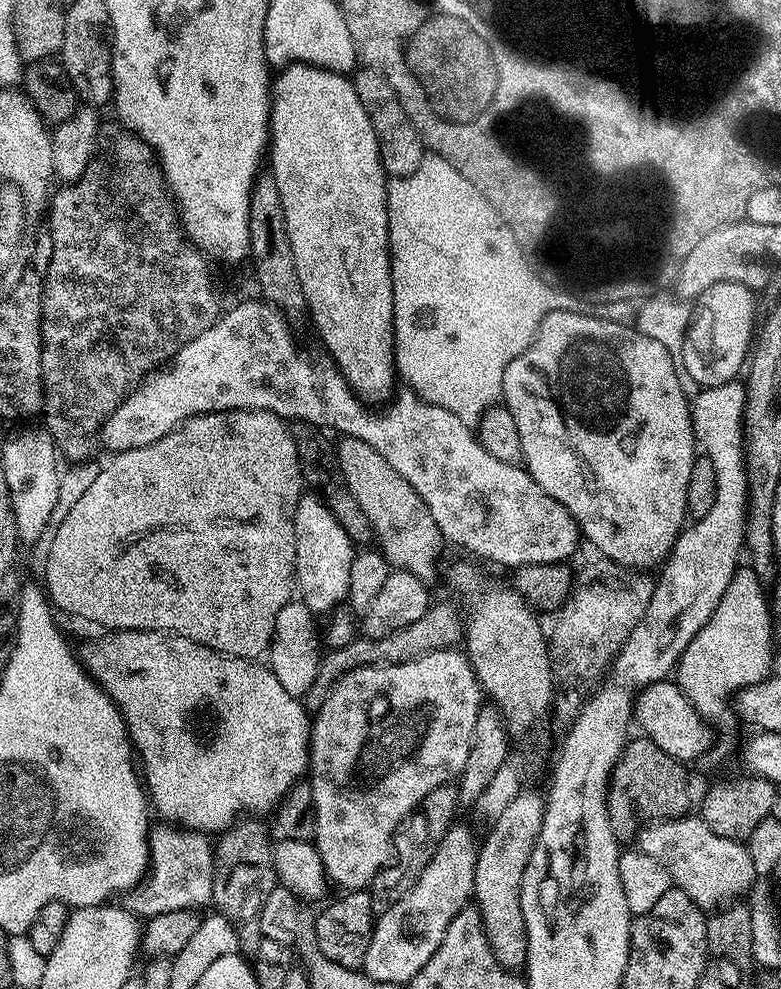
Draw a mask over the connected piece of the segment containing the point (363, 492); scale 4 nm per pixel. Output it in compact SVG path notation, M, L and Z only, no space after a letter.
M340 436L334 447L336 461L346 478L346 486L350 486L350 494L354 494L354 502L358 502L366 518L370 518L375 543L380 543L377 544L379 552L393 569L432 582L436 576L436 563L440 560L442 537L426 502L418 498L414 486L410 486L410 482L374 450L374 446L366 446L366 442L353 436Z

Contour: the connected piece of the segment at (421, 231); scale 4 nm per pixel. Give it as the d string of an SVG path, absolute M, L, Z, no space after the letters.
M435 154L425 155L424 160L409 176L398 176L387 181L388 185L388 251L392 254L392 289L394 290L394 338L396 339L396 371L399 379L404 379L409 389L421 400L450 410L462 422L475 426L480 416L488 408L497 407L504 395L504 375L506 366L525 352L536 336L538 326L551 312L558 312L556 304L564 300L552 300L552 287L549 281L538 275L523 248L516 243L511 231L496 211L488 205L482 193L458 171L449 160Z

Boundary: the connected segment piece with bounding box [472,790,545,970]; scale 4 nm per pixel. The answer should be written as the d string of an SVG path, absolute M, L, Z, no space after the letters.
M522 790L491 821L492 829L488 837L483 837L476 853L474 866L474 886L472 894L474 907L480 912L482 926L488 935L490 946L494 950L494 958L503 968L520 970L525 967L528 958L526 942L526 922L522 918L522 874L526 870L526 862L530 862L530 854L538 842L538 834L542 830L545 797L536 792Z

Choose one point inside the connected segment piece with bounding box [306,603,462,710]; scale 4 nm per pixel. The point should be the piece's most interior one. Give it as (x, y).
(441, 627)

